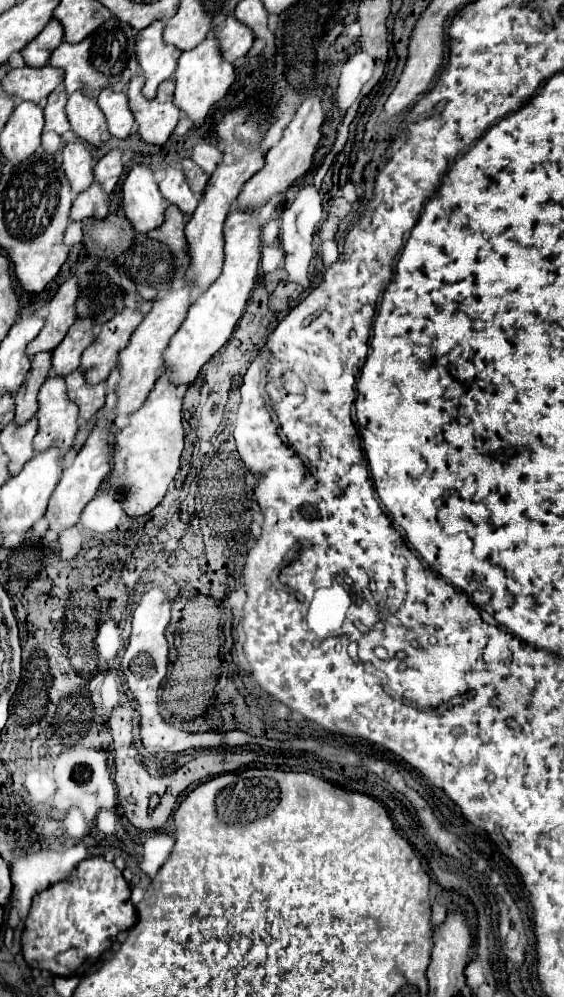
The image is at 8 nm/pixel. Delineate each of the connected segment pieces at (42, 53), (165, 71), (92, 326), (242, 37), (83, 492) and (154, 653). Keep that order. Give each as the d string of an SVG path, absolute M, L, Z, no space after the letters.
M52 19L44 27L44 31L22 49L24 63L30 67L44 67L50 59L50 53L62 43L62 37L64 37L62 25L56 19Z
M154 21L146 29L138 33L138 65L146 77L146 85L142 93L152 99L156 95L156 87L170 79L170 75L176 71L176 59L178 49L172 45L166 45L162 41L164 23Z
M78 319L66 333L64 341L52 351L50 377L68 375L74 369L78 369L80 355L94 341L96 331L98 331L98 325L92 319Z
M228 15L220 25L214 27L214 37L218 37L220 41L222 57L226 57L226 61L232 63L238 57L244 57L254 43L254 35L250 33L250 29L244 23L240 23L234 15Z
M102 419L102 421L94 427L94 431L90 433L86 445L80 449L80 453L76 455L74 463L62 471L60 483L56 485L56 489L54 489L54 493L52 493L50 503L48 503L48 509L46 509L46 515L44 515L44 517L48 519L48 529L50 529L50 531L62 533L64 529L76 525L78 519L80 519L82 509L90 503L90 499L96 495L100 483L102 483L102 481L106 479L106 475L110 473L112 455L110 455L106 437L108 437L108 421Z
M150 589L148 593L144 593L138 607L134 609L130 643L120 659L120 669L126 675L126 683L138 701L140 727L150 727L150 723L156 723L154 717L160 717L158 715L158 689L168 669L168 641L164 637L168 623L170 623L170 601L162 593L162 589Z

